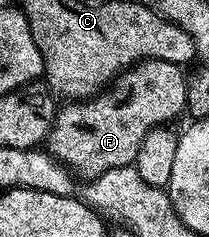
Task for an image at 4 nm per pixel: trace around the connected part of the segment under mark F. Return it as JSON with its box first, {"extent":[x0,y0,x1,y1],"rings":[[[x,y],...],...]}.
{"extent":[45,57,187,179],"rings":[[[148,57],[146,61],[137,61],[130,69],[123,70],[114,81],[110,82],[94,97],[75,99],[58,110],[51,134],[45,142],[46,152],[56,161],[67,167],[76,178],[94,179],[105,175],[105,171],[113,171],[113,167],[133,165],[137,159],[137,151],[141,151],[141,139],[149,135],[149,131],[171,123],[174,117],[183,117],[185,103],[185,83],[187,73],[184,66],[169,63],[165,59]]]}

